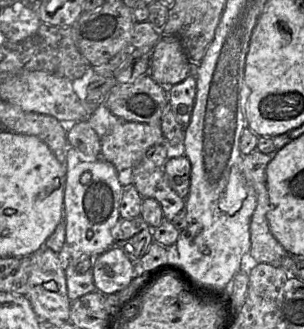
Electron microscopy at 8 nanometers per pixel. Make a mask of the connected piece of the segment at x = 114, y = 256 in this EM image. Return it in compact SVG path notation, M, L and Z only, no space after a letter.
M110 247L93 262L93 281L96 290L104 295L120 292L134 277L134 263L118 247Z

